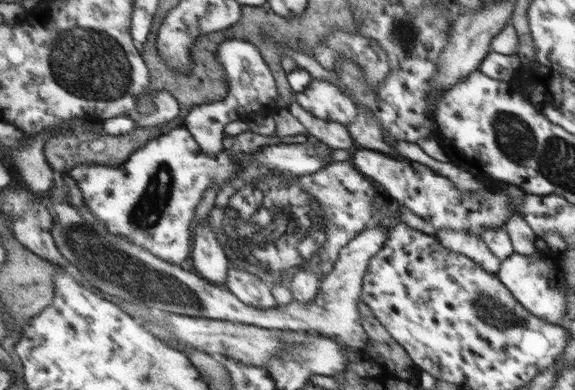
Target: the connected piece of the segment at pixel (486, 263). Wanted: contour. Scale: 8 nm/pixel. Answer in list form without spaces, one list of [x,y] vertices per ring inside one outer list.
[[[455,229],[436,230],[433,235],[439,239],[443,246],[453,250],[455,253],[465,254],[465,257],[472,258],[478,262],[489,273],[497,273],[500,267],[500,259],[497,259],[479,235],[470,231],[457,231]]]

